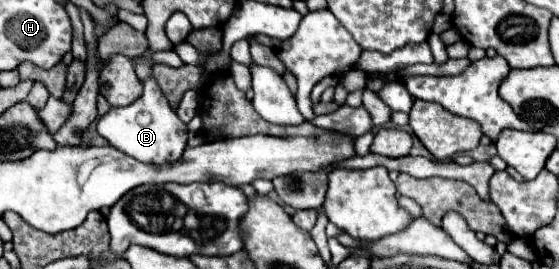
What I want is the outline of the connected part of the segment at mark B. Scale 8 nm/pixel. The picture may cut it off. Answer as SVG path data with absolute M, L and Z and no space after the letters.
M153 78L143 82L143 93L139 100L143 102L143 106L112 107L103 118L99 118L97 132L111 146L123 150L139 162L165 164L179 160L183 156L183 150L187 148L187 124L181 122L175 110L169 108L169 102L165 100Z

